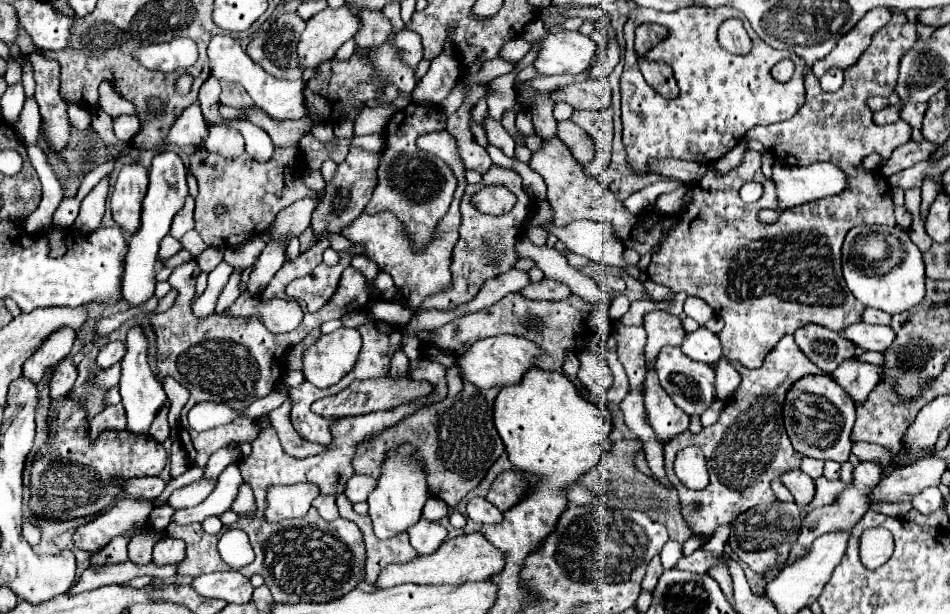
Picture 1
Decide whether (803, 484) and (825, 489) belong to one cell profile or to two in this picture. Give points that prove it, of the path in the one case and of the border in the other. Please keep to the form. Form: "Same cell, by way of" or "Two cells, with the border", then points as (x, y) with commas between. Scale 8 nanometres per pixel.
Two cells, with the border (801, 507), (803, 507), (803, 505), (809, 504), (809, 501), (813, 500), (815, 494), (815, 480)

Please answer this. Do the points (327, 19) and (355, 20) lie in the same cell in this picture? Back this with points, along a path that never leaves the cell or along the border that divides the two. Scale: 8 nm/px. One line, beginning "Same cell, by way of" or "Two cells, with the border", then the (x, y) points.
Same cell, by way of (341, 19)

